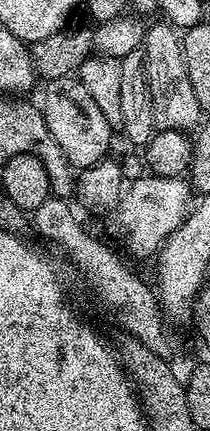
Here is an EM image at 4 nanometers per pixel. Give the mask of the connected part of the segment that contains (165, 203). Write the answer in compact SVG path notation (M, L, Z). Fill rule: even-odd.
M144 175L131 180L124 186L120 201L117 202L115 217L121 228L121 237L129 249L134 249L143 256L152 258L163 242L182 225L191 212L189 193L191 185L184 176L154 177Z

